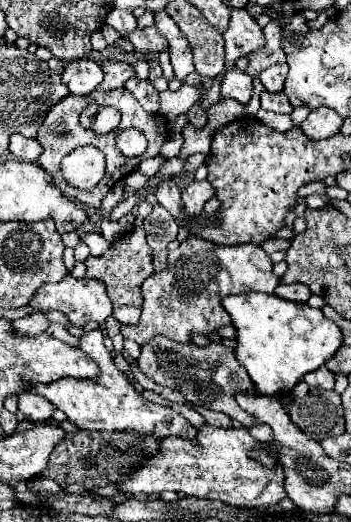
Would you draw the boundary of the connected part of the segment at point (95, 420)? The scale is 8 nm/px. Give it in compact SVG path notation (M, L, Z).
M99 329L87 331L79 337L79 351L91 357L99 365L99 377L95 379L75 379L63 377L55 383L31 383L33 393L49 399L57 409L61 409L71 423L79 429L89 431L137 431L137 433L151 433L157 439L165 439L169 435L183 435L195 439L195 429L187 423L187 419L175 413L171 407L151 403L141 397L141 393L127 381L127 377L113 365L109 351L103 345L103 335Z

